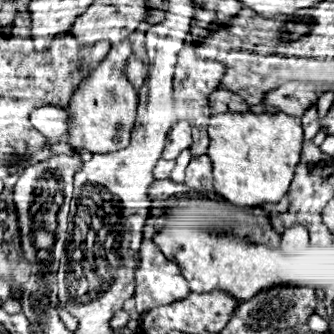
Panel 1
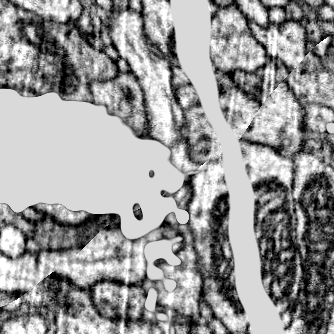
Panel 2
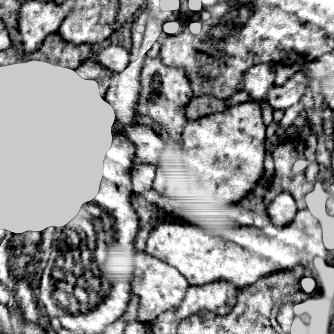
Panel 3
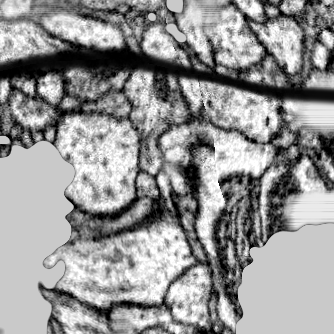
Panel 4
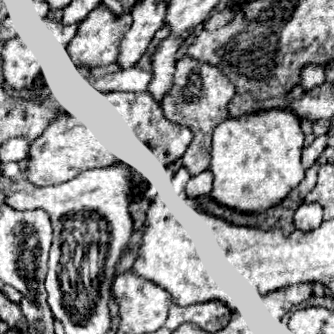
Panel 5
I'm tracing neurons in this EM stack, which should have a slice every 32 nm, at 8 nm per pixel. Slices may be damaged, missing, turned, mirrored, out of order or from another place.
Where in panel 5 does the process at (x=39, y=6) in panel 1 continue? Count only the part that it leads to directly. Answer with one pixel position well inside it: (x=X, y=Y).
(x=22, y=58)

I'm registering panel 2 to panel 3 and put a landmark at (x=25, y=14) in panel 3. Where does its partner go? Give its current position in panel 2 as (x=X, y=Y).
(x=300, y=39)

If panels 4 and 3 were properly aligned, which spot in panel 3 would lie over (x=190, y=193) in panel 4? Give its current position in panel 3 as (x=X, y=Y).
(x=132, y=191)

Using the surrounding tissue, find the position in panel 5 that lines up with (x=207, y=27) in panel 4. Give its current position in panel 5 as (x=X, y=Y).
(x=127, y=22)

